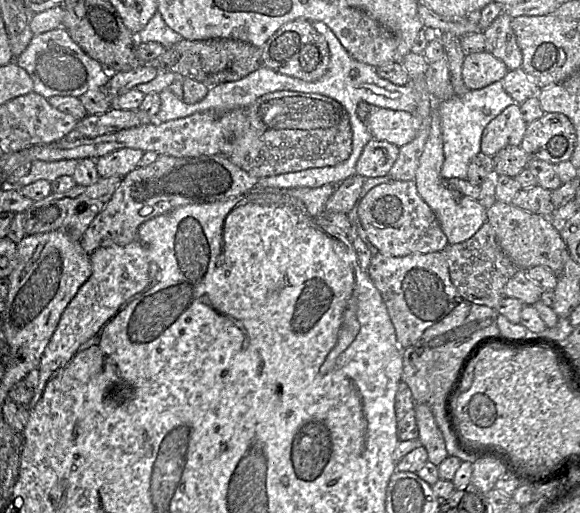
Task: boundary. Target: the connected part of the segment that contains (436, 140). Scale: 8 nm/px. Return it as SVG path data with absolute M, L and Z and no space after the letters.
M432 101L432 116L430 133L420 157L414 183L420 197L428 204L437 217L440 227L447 237L448 244L462 243L471 238L487 221L486 208L478 200L464 196L457 191L451 191L444 185L441 169L444 163L441 119Z

